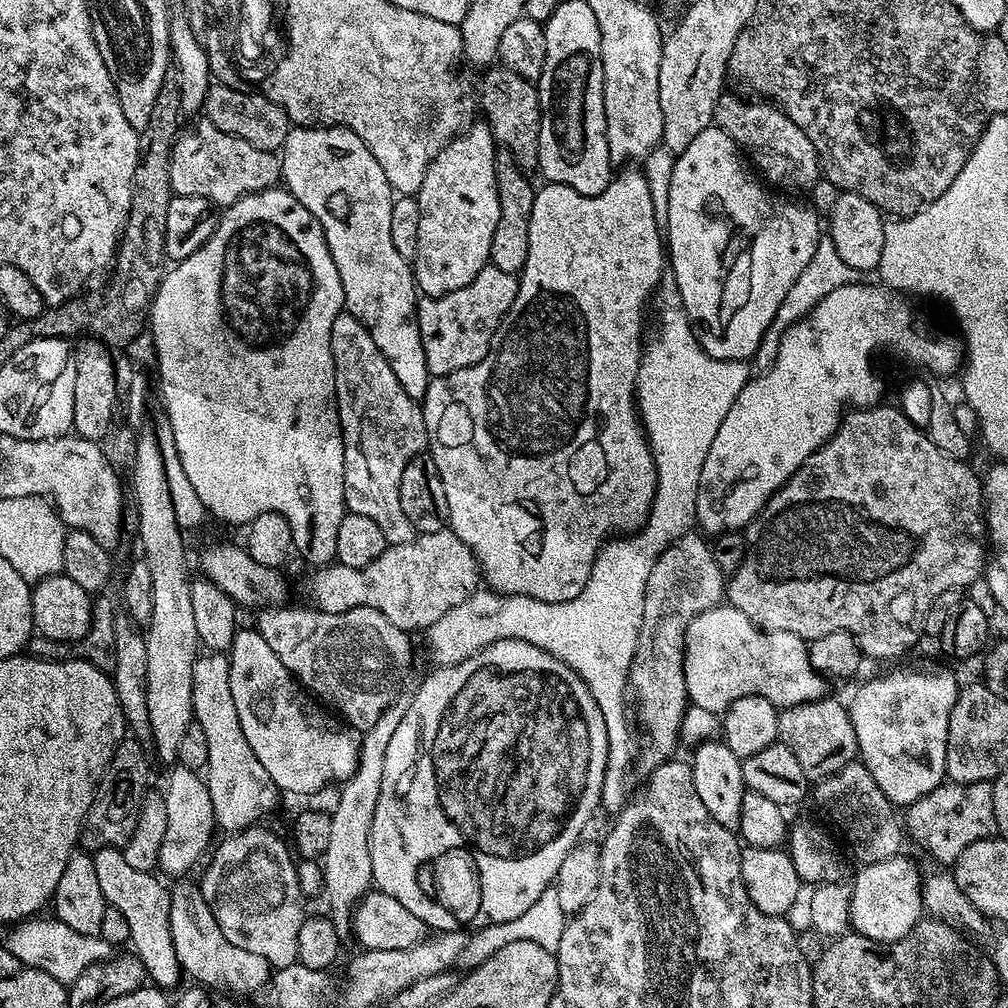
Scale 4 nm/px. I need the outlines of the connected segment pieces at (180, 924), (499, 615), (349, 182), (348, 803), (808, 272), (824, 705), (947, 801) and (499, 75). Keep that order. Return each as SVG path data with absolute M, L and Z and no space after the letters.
M199 883L180 884L170 892L170 934L174 938L174 950L180 967L193 976L197 985L205 989L217 988L220 992L233 992L236 996L248 996L265 987L270 979L270 965L266 958L234 946L218 927L214 910L206 902Z
M672 302L672 305L669 308L664 308L660 312L660 329L656 332L656 337L649 339L647 341L646 347L643 349L642 355L640 357L640 370L638 372L638 378L636 379L636 407L640 413L640 423L644 429L645 437L648 441L648 446L652 450L652 457L656 462L656 497L654 498L654 502L652 503L652 510L648 515L648 520L644 524L644 527L641 531L633 532L631 535L624 534L619 538L612 538L605 543L604 547L601 548L600 552L596 556L596 561L594 562L594 566L592 567L592 573L590 574L590 578L584 589L582 590L582 594L578 594L578 598L574 598L570 602L542 602L541 600L535 600L534 598L530 598L529 596L505 596L503 592L494 592L491 590L477 590L472 597L470 597L466 602L462 602L462 606L454 606L454 610L450 610L447 614L442 614L442 618L438 618L438 622L434 622L431 628L427 629L426 636L428 636L428 644L432 647L432 656L437 661L435 662L440 666L447 666L450 664L457 664L458 662L466 662L466 658L470 658L474 654L478 654L482 649L486 646L490 646L494 642L502 642L503 640L521 640L522 642L530 642L534 646L538 646L542 650L546 650L550 654L554 654L556 658L561 660L562 662L566 662L569 666L581 676L582 679L586 682L586 686L590 690L590 694L594 694L594 702L598 702L598 710L602 710L602 718L606 722L606 734L608 735L608 761L606 762L606 774L604 775L604 781L602 782L602 794L600 795L600 803L602 805L603 811L612 812L611 814L619 813L620 809L624 807L625 804L628 803L630 799L630 793L628 793L628 775L632 772L632 763L636 760L636 732L637 729L634 727L632 729L632 724L628 721L628 712L630 716L630 685L628 682L628 675L630 674L630 670L632 669L632 659L636 657L636 647L638 646L638 640L640 638L640 631L642 630L642 622L644 621L644 599L646 598L646 582L650 578L650 570L654 570L654 562L658 562L658 558L663 554L668 548L668 545L674 543L676 540L680 539L682 536L687 536L689 533L693 531L694 525L697 523L696 518L696 499L698 498L698 482L702 478L702 466L706 462L706 454L710 454L710 446L714 442L714 437L717 436L719 428L722 426L722 421L726 419L726 414L730 414L730 406L734 406L734 398L738 398L738 394L742 394L742 390L746 387L750 379L750 371L748 372L749 365L745 363L743 360L719 360L718 358L714 358L710 354L706 354L706 350L702 350L702 346L699 342L696 341L696 334L692 331L692 323L688 321L687 314L684 313L684 309L680 307L679 303Z
M296 126L289 131L282 149L280 171L283 183L288 191L318 218L328 243L330 254L334 258L334 266L338 266L338 278L342 278L344 306L347 315L352 316L366 330L394 370L406 394L415 400L423 401L430 373L426 366L426 354L420 327L416 324L418 307L418 289L414 268L409 261L398 254L394 242L390 240L390 210L394 193L388 185L386 170L378 166L378 158L370 154L366 142L354 134L354 130L339 126Z
M399 707L387 708L369 732L363 733L360 744L360 762L354 774L343 781L336 809L330 815L330 846L322 857L324 866L324 896L332 903L336 913L330 918L342 934L350 928L350 913L360 903L364 893L373 887L372 879L372 827L374 810L378 806L378 794L382 794L382 770L386 770L386 748L398 730L402 715Z
M830 238L820 239L814 250L814 258L810 258L806 270L802 270L802 274L798 274L798 282L794 282L794 286L790 286L790 294L786 294L782 306L778 306L778 314L774 314L772 327L768 328L766 334L762 336L762 342L754 357L755 371L763 374L776 361L780 349L780 338L788 327L797 324L803 316L807 316L812 307L818 302L822 302L822 298L826 298L832 290L838 290L840 286L853 283L857 276L858 274L854 269L846 266L846 262L842 262L838 250L834 250L834 242Z
M825 698L795 704L783 709L778 718L779 743L790 746L794 758L806 770L809 782L819 782L853 763L858 756L858 738L848 717L848 709L836 700Z
M986 780L969 784L942 783L930 790L930 794L918 798L918 802L907 805L905 812L908 813L903 813L902 820L907 835L911 839L913 836L940 866L955 865L966 846L997 835L994 794L991 783Z
M492 66L485 72L488 73L485 74L484 81L478 84L478 108L488 129L492 131L497 145L512 152L523 168L535 169L540 154L539 87L508 67Z

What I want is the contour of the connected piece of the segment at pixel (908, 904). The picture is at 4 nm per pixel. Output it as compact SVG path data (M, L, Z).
M907 855L891 856L882 862L865 864L859 870L856 880L851 881L852 901L850 902L850 918L852 919L851 931L859 936L877 940L880 944L893 944L898 938L910 934L910 930L922 918L924 912L924 894L922 891L922 872L916 869L912 860L907 860Z

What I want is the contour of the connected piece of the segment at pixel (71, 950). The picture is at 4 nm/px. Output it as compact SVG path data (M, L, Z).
M25 918L7 929L8 937L2 940L3 947L18 958L25 968L37 968L50 978L58 978L65 986L70 986L88 966L102 964L113 955L113 945L107 944L102 937L90 934L78 934L70 930L61 920L49 918Z

